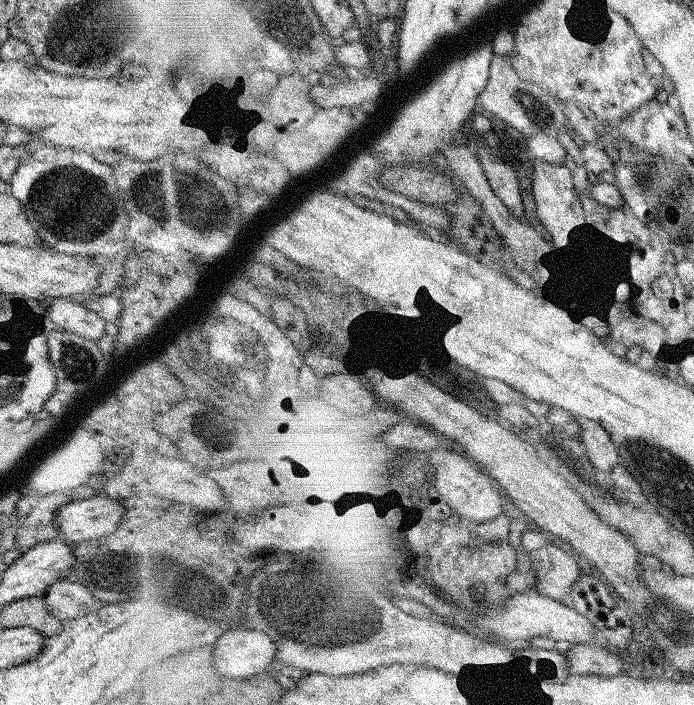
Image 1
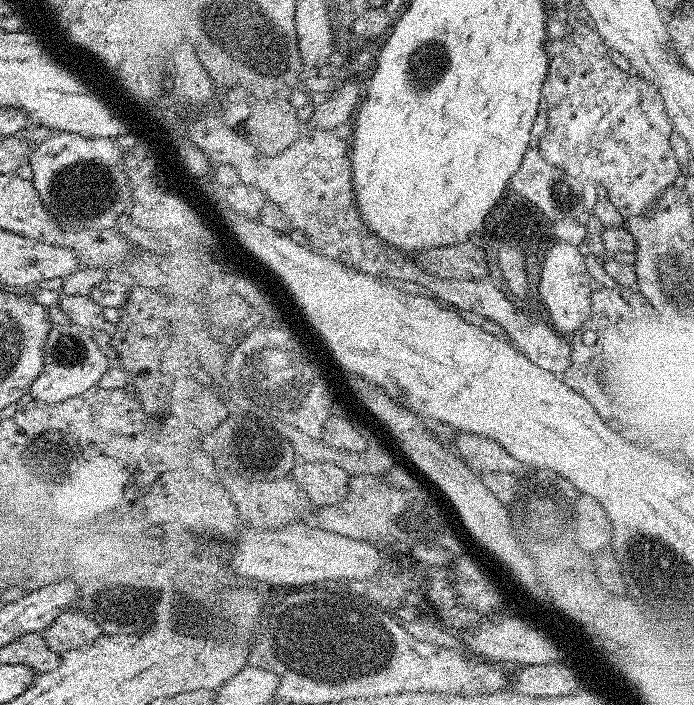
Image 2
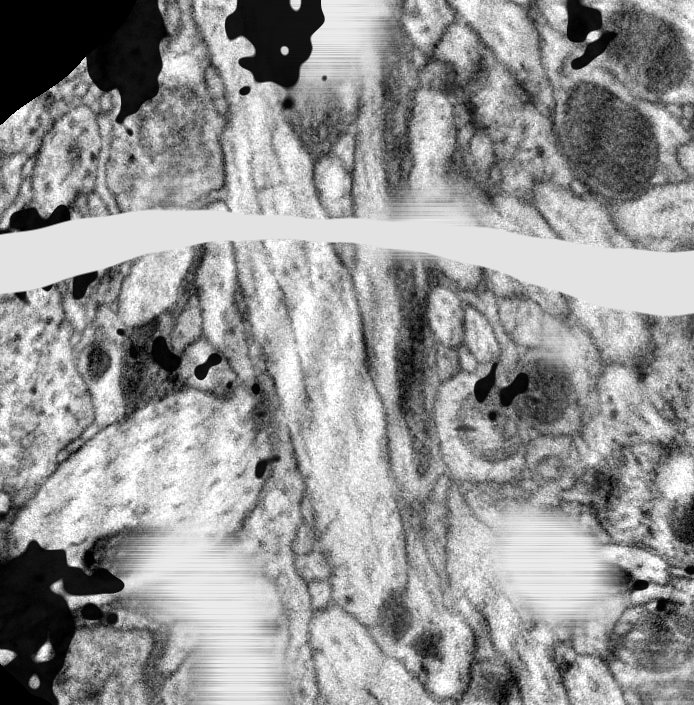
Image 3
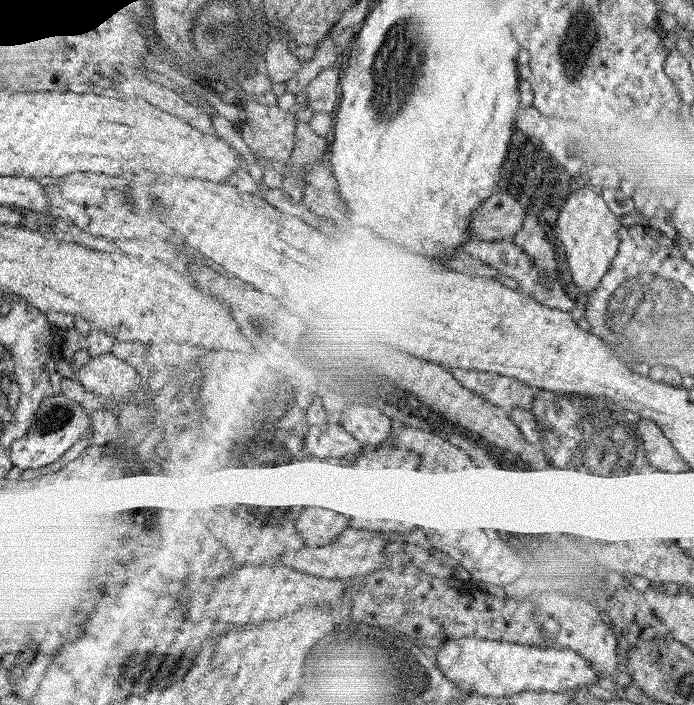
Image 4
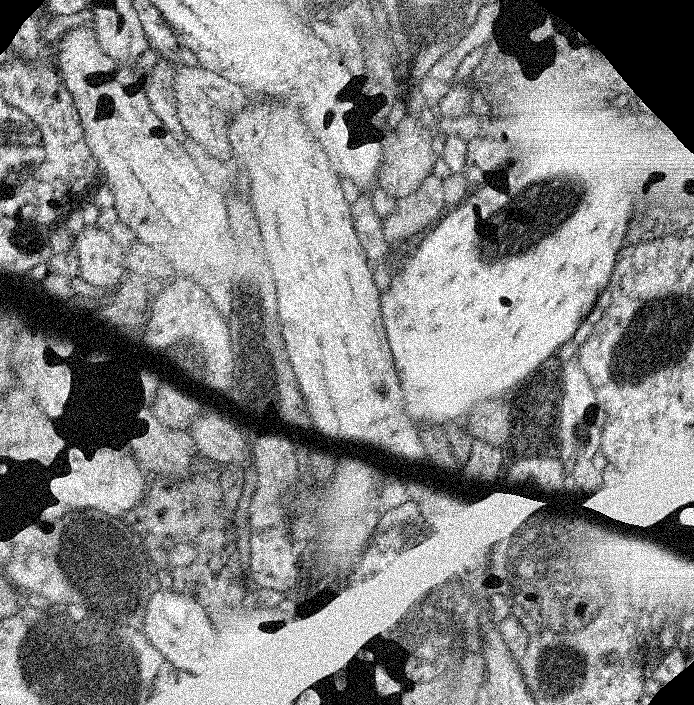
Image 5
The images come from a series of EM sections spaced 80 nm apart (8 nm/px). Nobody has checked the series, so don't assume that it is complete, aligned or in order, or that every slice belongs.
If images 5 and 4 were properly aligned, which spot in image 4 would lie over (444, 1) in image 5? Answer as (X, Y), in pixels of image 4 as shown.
(200, 9)

